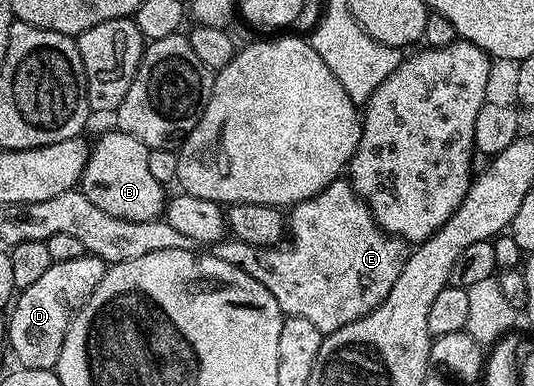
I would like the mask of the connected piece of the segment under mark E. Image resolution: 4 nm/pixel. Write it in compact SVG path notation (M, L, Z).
M347 179L329 183L317 195L290 206L285 217L285 237L273 245L250 245L245 241L224 239L210 246L209 252L212 257L257 279L257 283L277 299L277 307L281 307L284 315L309 319L309 323L325 335L372 313L387 298L389 291L393 291L393 283L397 283L397 275L401 275L409 252L408 242L383 232Z

